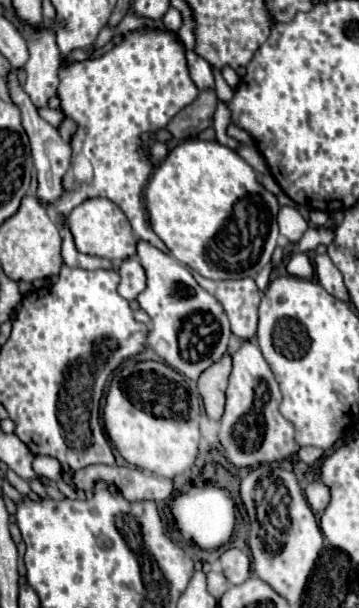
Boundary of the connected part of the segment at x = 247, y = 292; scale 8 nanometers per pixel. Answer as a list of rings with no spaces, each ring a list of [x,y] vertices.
[[[194,273],[196,281],[212,293],[220,305],[224,307],[232,333],[240,339],[252,339],[256,335],[256,323],[258,323],[258,303],[260,303],[260,291],[254,283],[254,279],[236,279],[236,281],[212,281],[206,277],[200,277],[200,273]]]

